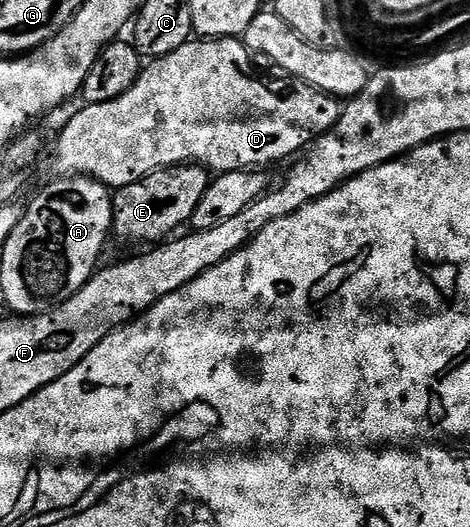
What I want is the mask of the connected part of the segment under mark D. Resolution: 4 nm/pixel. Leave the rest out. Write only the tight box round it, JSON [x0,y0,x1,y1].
[59,38,341,189]

